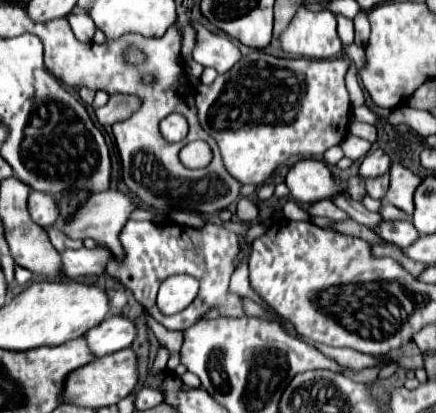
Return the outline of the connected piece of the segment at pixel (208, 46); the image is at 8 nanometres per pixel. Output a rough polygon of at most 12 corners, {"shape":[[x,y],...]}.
{"shape":[[197,19],[193,59],[227,73],[241,57],[231,39]]}

